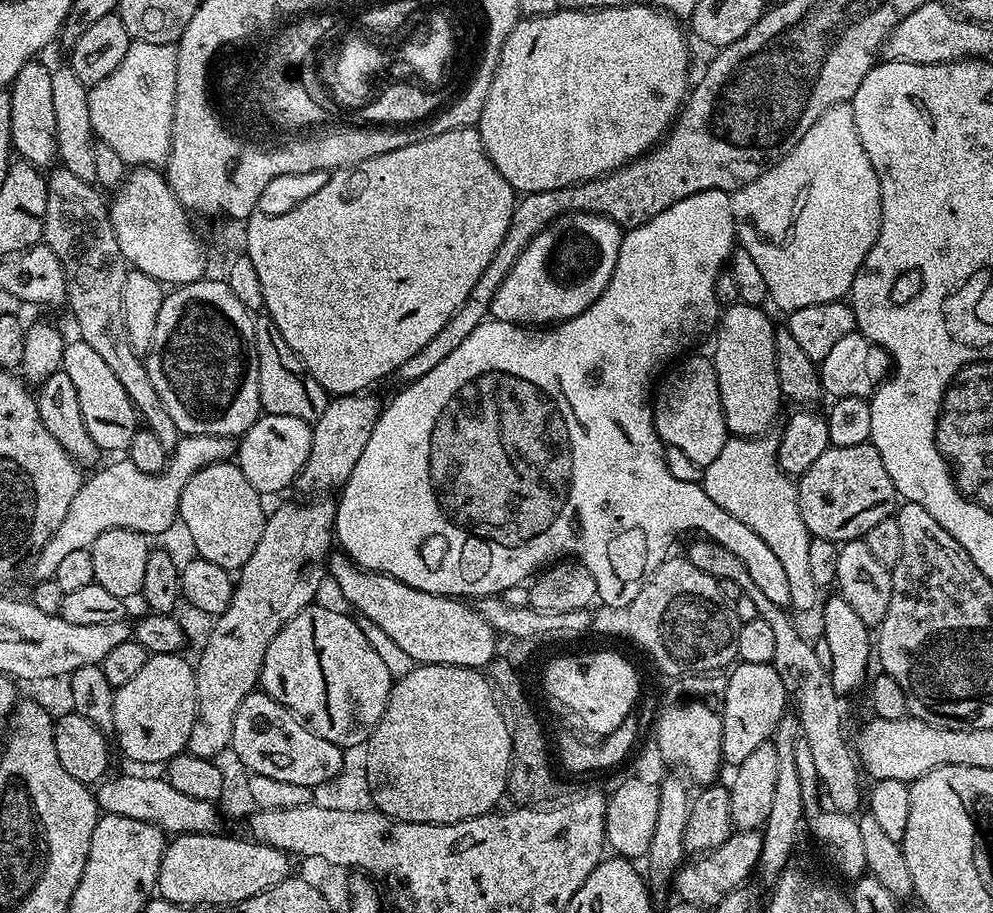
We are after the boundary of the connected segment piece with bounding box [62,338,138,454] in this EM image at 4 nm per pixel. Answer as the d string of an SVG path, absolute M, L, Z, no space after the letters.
M79 338L65 343L63 372L70 374L78 394L78 403L82 409L82 422L86 422L86 431L90 438L100 447L101 453L127 453L134 434L138 431L138 413L130 402L126 390L122 390L122 382L114 378L110 366L96 351Z

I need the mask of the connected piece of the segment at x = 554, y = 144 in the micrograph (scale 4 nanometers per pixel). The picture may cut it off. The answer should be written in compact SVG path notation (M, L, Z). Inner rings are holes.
M626 2L617 8L590 8L587 10L557 10L546 14L545 16L530 16L517 20L514 30L510 30L510 34L506 38L506 42L500 51L500 63L496 66L496 73L490 82L490 94L486 94L486 106L482 106L482 114L480 115L480 123L478 131L482 138L482 146L486 150L486 154L490 158L490 162L494 162L494 166L498 170L498 174L502 174L502 178L506 178L506 182L510 182L510 186L517 193L527 194L529 192L537 192L538 190L558 190L559 188L570 188L574 184L584 184L587 180L596 180L599 176L605 176L607 172L612 172L622 165L628 164L631 160L637 160L639 156L646 152L652 151L661 140L664 139L667 131L672 126L672 121L676 119L679 111L684 106L685 99L690 91L690 80L688 84L688 44L684 41L684 32L679 28L677 21L669 16L667 12L648 4L632 4Z

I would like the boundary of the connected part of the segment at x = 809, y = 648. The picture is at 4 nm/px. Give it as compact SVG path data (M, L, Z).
M784 606L775 609L774 615L774 658L772 665L782 678L782 686L794 694L794 710L800 718L803 743L808 743L810 763L816 771L819 787L826 793L827 802L840 812L855 813L855 808L862 804L860 776L862 768L858 763L857 753L850 740L844 737L845 697L839 696L832 685L832 673L818 662L818 654L813 641L807 640L796 629L794 621L788 617L789 609Z

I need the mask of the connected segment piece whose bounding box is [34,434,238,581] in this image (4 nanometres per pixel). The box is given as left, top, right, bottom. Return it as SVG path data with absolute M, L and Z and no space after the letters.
M218 434L181 435L178 446L168 457L168 464L162 472L138 470L134 462L120 458L117 464L108 464L101 472L89 475L84 485L74 496L62 526L54 530L52 537L35 553L37 581L55 577L58 565L74 550L91 549L94 541L106 530L134 530L143 532L149 538L160 536L180 515L182 490L198 469L231 461L238 444L231 436Z

